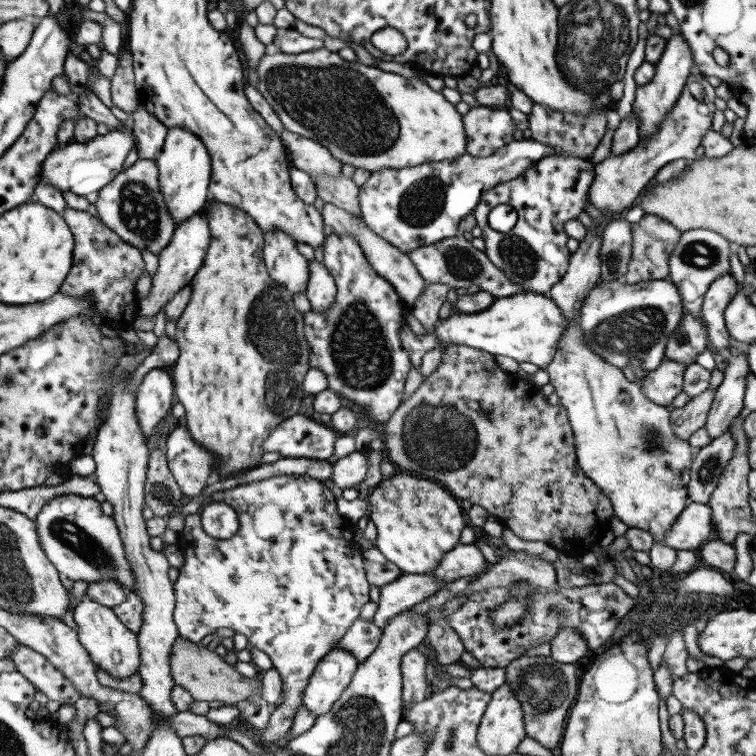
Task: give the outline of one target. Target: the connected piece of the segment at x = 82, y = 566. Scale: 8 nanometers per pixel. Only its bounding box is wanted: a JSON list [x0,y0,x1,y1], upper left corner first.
[36,494,134,592]

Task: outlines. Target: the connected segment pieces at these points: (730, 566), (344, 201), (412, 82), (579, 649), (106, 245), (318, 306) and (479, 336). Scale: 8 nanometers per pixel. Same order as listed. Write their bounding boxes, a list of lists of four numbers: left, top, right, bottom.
[[698,537,737,574],[314,174,361,218],[257,47,467,173],[549,627,588,664],[60,206,145,332],[305,259,337,312],[419,291,573,378]]

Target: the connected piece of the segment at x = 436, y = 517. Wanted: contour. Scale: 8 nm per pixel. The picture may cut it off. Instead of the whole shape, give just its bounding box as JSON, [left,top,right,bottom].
[367,475,468,574]

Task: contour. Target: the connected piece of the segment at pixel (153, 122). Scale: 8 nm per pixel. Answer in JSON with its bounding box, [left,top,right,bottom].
[129,104,167,159]

